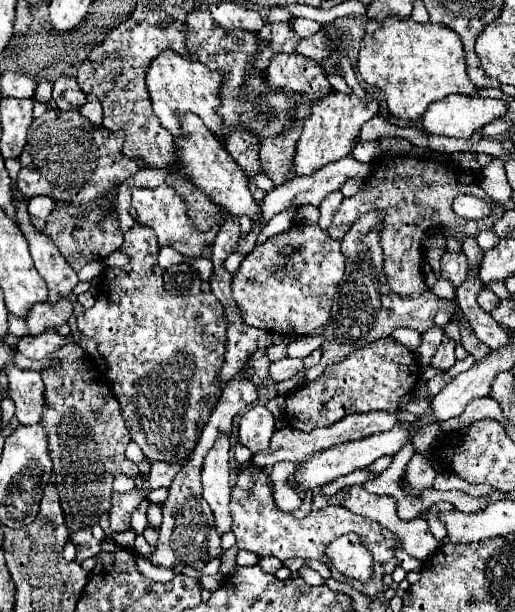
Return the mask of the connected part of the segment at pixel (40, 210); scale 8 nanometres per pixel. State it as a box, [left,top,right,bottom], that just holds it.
[27,197,55,219]

